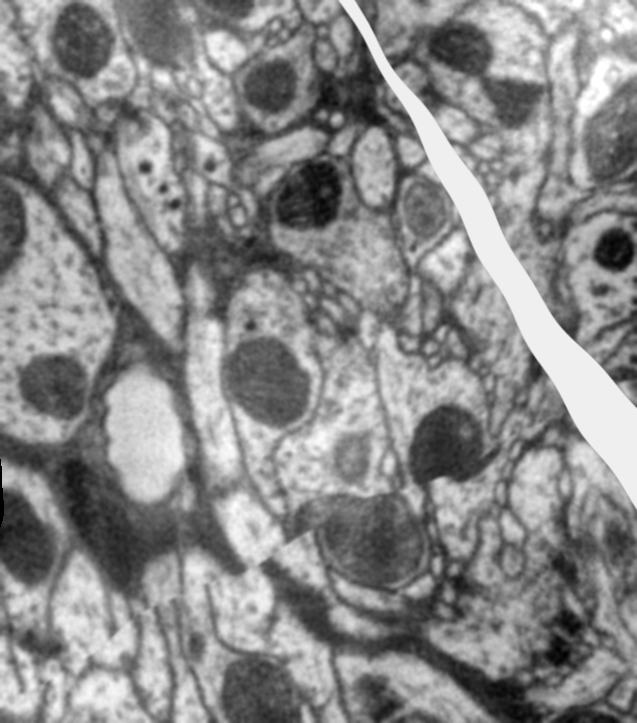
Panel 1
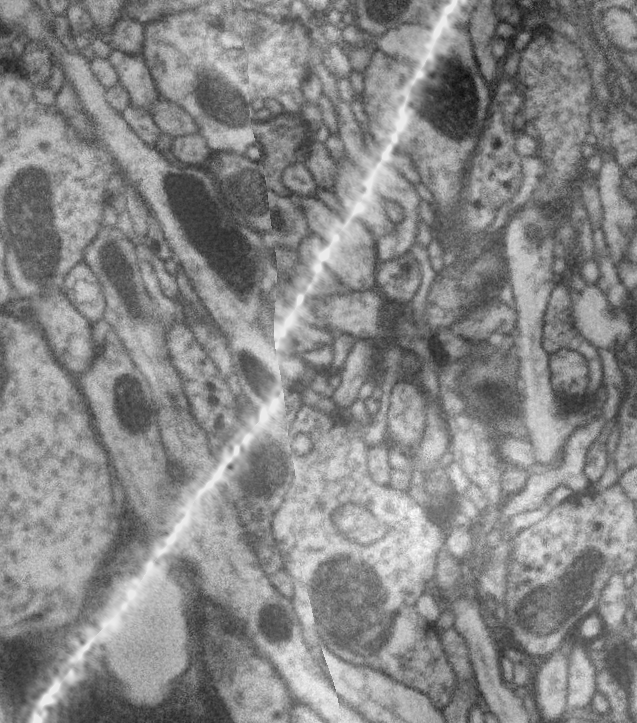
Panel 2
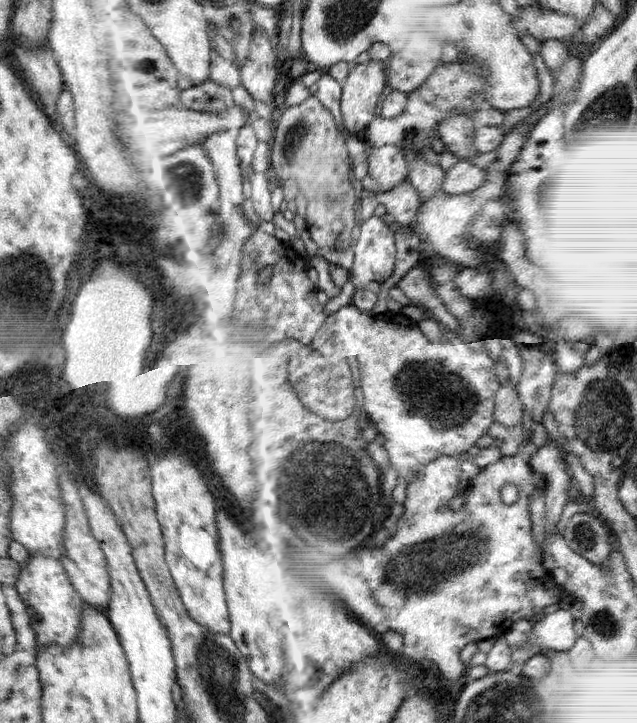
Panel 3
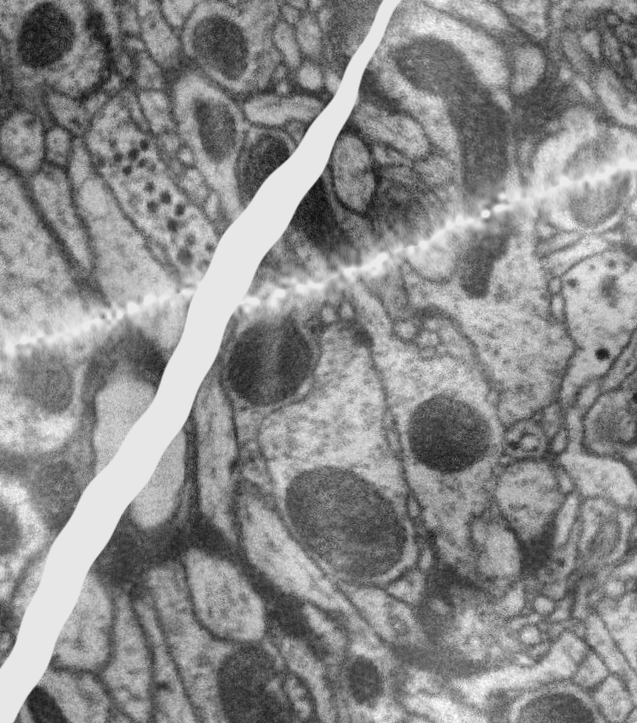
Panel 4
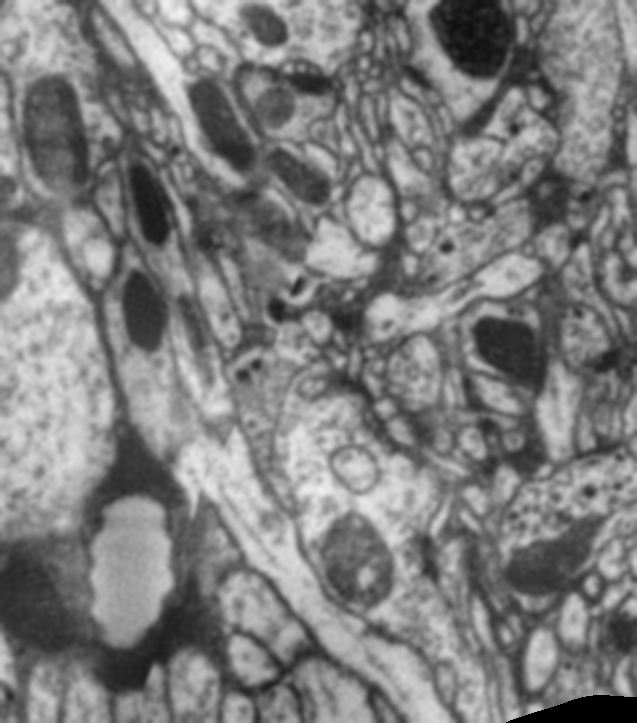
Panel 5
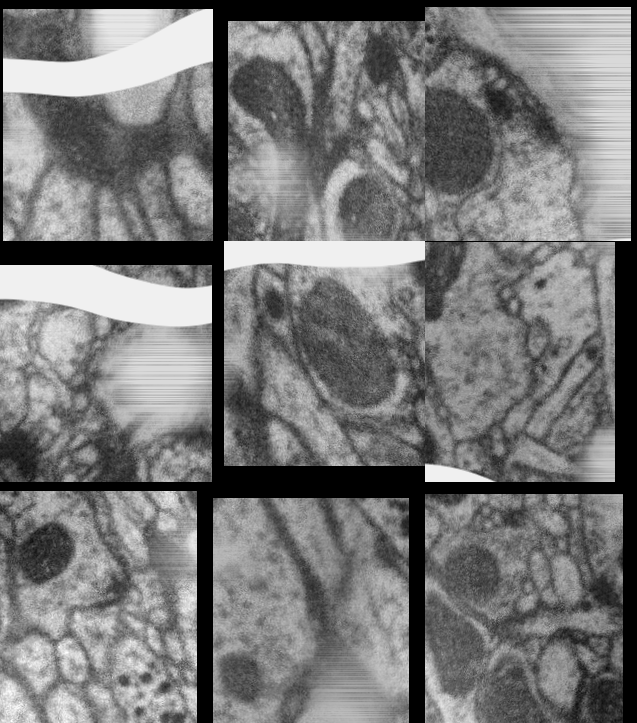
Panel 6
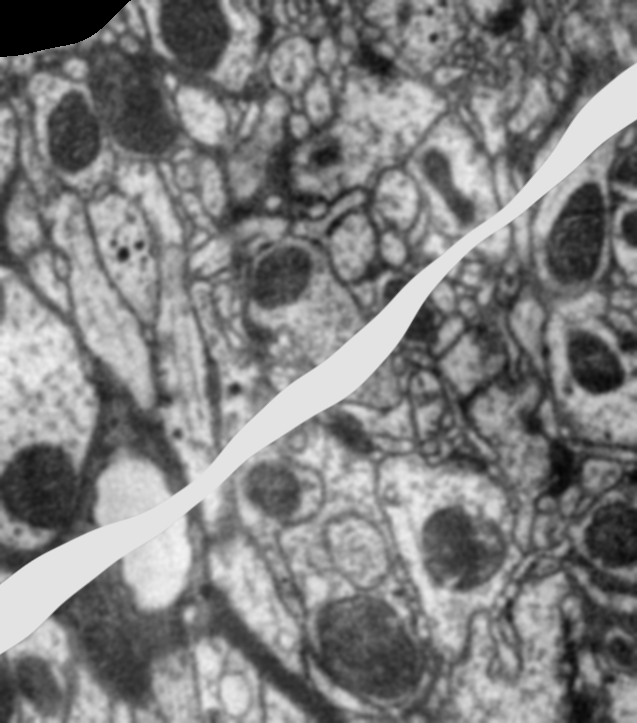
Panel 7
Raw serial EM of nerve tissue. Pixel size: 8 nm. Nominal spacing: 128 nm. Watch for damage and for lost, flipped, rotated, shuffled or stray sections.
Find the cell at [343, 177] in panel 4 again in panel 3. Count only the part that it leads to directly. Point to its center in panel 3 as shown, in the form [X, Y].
[360, 93]

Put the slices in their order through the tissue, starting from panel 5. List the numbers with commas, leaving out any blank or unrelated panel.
5, 2, 6, 4, 1, 7, 3

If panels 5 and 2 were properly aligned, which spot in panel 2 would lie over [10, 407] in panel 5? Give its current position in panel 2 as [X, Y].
[5, 511]

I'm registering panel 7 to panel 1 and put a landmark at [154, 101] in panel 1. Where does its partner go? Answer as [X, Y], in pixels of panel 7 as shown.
[132, 186]

